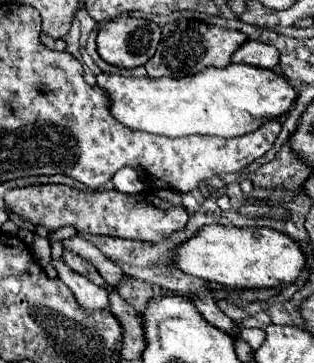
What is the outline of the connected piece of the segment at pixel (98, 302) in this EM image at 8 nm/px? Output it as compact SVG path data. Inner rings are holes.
M52 258L50 264L58 270L58 278L60 278L66 286L70 286L70 290L74 292L74 296L76 296L78 304L82 304L82 308L86 308L86 310L90 310L90 308L102 310L102 308L108 306L108 292L106 292L106 288L102 288L102 286L98 286L98 284L86 280L86 278L84 278L82 274L78 274L78 272L70 270L70 268L64 264L62 258L58 258L58 260Z

